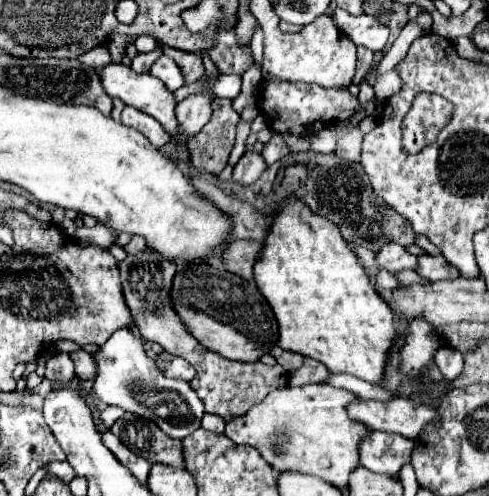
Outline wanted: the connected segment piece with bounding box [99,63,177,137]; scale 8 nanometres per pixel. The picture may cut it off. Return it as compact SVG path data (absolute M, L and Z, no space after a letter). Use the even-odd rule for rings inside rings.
M109 63L109 65L101 67L99 77L101 77L101 85L107 95L121 99L125 105L131 105L131 107L155 117L165 127L165 131L169 131L171 135L177 137L177 119L173 113L175 99L173 99L173 93L167 91L167 87L157 77L153 77L149 73L135 73L131 67L123 65L123 63Z

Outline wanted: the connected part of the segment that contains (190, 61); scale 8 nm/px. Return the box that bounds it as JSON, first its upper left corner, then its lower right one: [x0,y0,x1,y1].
[163,47,205,85]

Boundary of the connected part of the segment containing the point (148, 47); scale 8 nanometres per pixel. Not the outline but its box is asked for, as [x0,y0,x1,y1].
[135,35,157,53]

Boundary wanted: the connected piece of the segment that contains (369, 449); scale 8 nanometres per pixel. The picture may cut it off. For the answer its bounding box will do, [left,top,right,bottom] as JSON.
[359,431,413,473]

